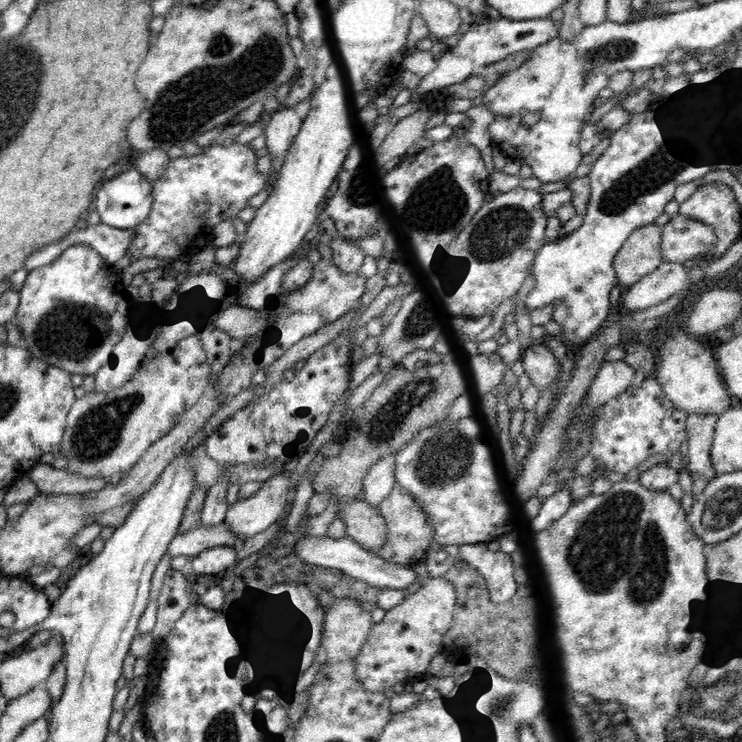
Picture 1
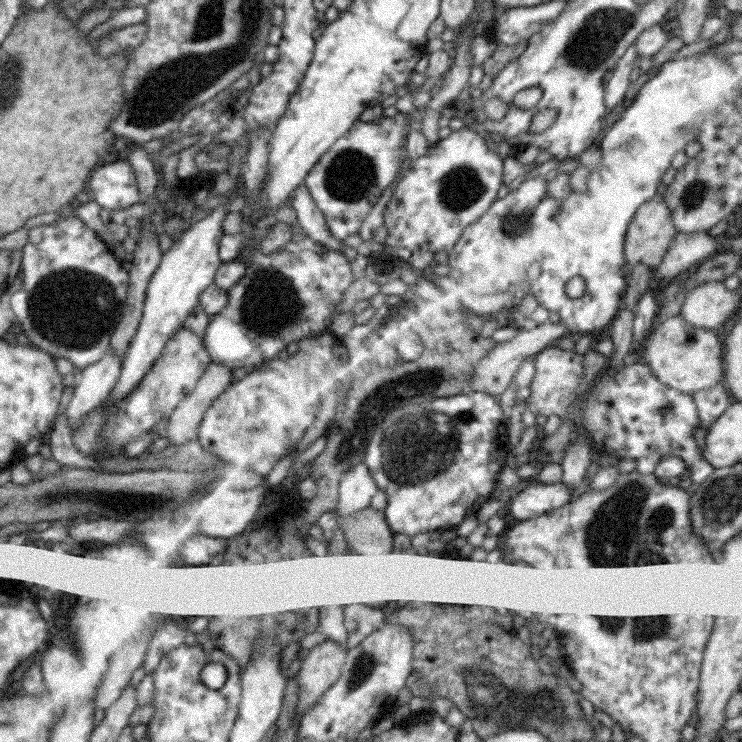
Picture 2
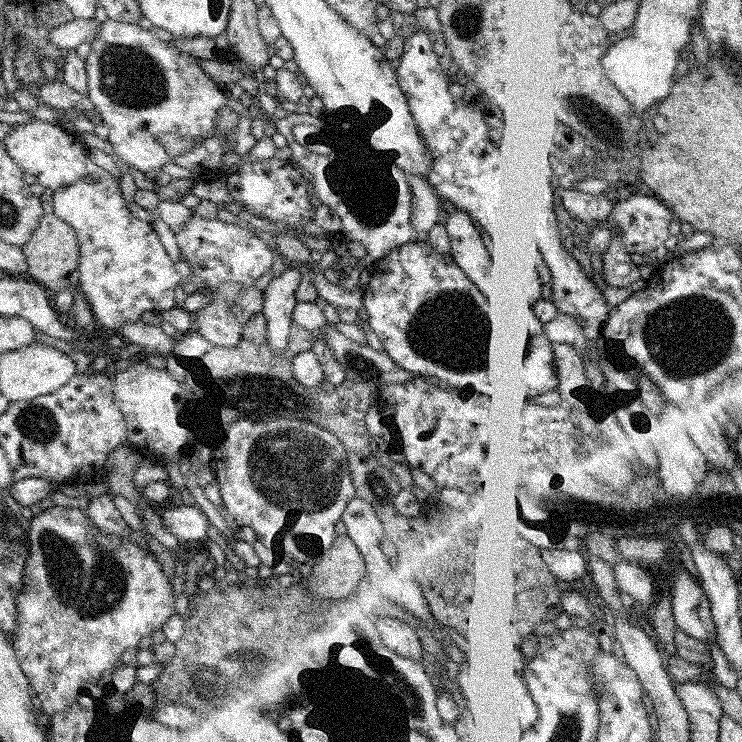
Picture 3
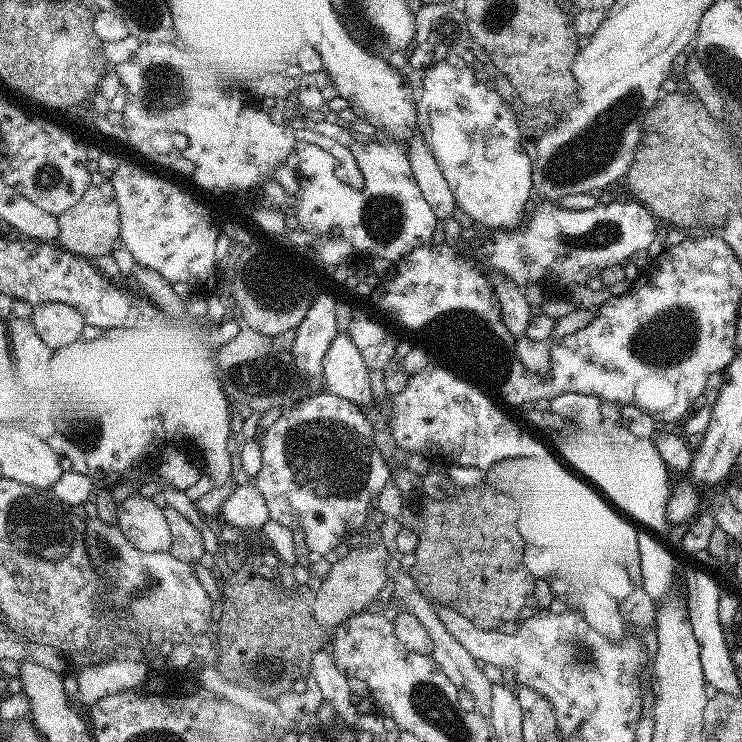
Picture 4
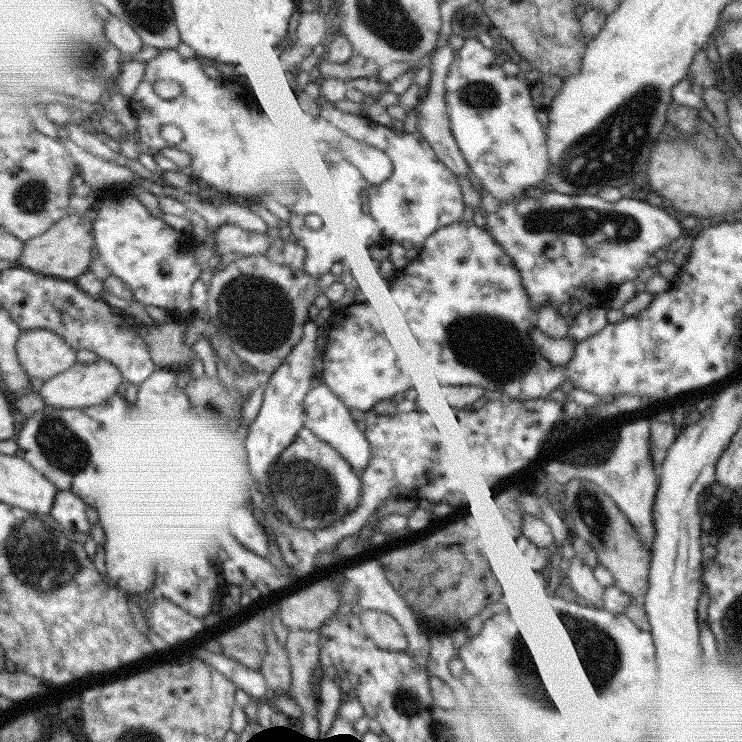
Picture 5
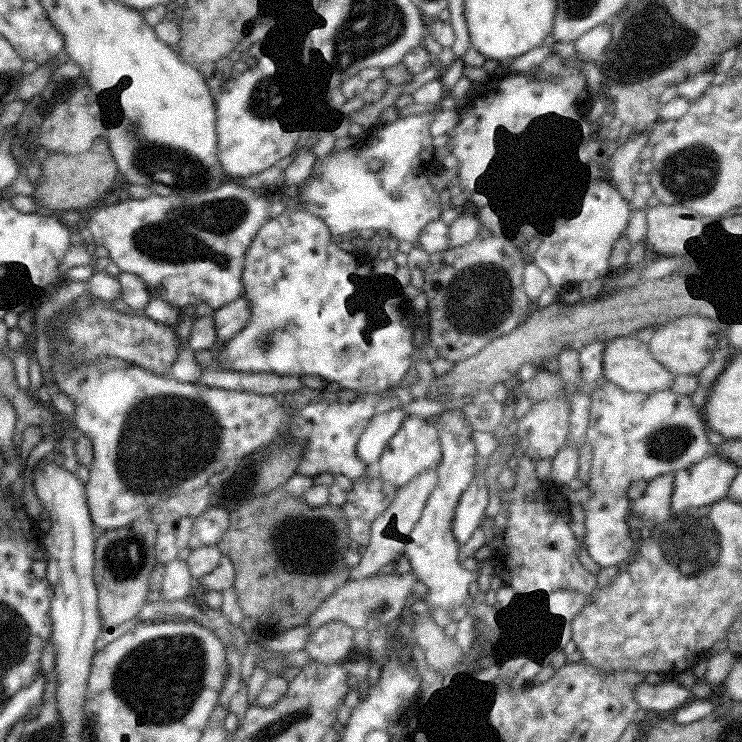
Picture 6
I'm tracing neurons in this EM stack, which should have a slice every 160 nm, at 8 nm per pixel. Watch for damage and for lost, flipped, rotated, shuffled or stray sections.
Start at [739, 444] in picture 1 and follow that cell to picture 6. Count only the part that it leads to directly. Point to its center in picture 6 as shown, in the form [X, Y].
[708, 481]

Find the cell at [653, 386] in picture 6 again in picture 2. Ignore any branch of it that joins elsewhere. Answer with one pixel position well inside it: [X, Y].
[687, 359]

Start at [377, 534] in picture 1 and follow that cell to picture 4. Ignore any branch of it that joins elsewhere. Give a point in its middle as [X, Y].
[354, 581]

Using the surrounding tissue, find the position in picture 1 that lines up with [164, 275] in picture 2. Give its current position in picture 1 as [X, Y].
[170, 297]

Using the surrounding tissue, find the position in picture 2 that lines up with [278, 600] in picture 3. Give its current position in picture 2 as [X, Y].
[429, 618]

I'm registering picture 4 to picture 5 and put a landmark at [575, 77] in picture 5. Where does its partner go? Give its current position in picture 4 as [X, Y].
[558, 86]

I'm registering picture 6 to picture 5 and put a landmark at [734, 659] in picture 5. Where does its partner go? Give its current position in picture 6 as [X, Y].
[15, 672]

